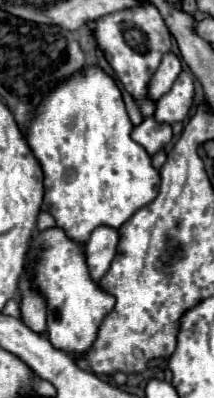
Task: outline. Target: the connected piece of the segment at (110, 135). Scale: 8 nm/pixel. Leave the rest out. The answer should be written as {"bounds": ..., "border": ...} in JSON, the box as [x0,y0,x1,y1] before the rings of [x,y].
{"bounds":[26,65,160,243],"border":[[[86,65],[78,75],[70,75],[70,79],[62,79],[58,87],[46,91],[26,127],[26,141],[44,171],[42,211],[48,211],[56,219],[56,225],[76,243],[86,243],[90,233],[100,225],[120,227],[130,215],[134,215],[134,211],[150,203],[158,193],[160,175],[152,167],[146,149],[130,137],[132,129],[134,125],[128,117],[116,79],[96,65]]]}

